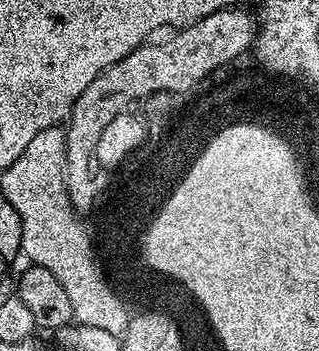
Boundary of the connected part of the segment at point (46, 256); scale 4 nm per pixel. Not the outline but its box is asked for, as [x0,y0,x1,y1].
[20,175,124,331]

